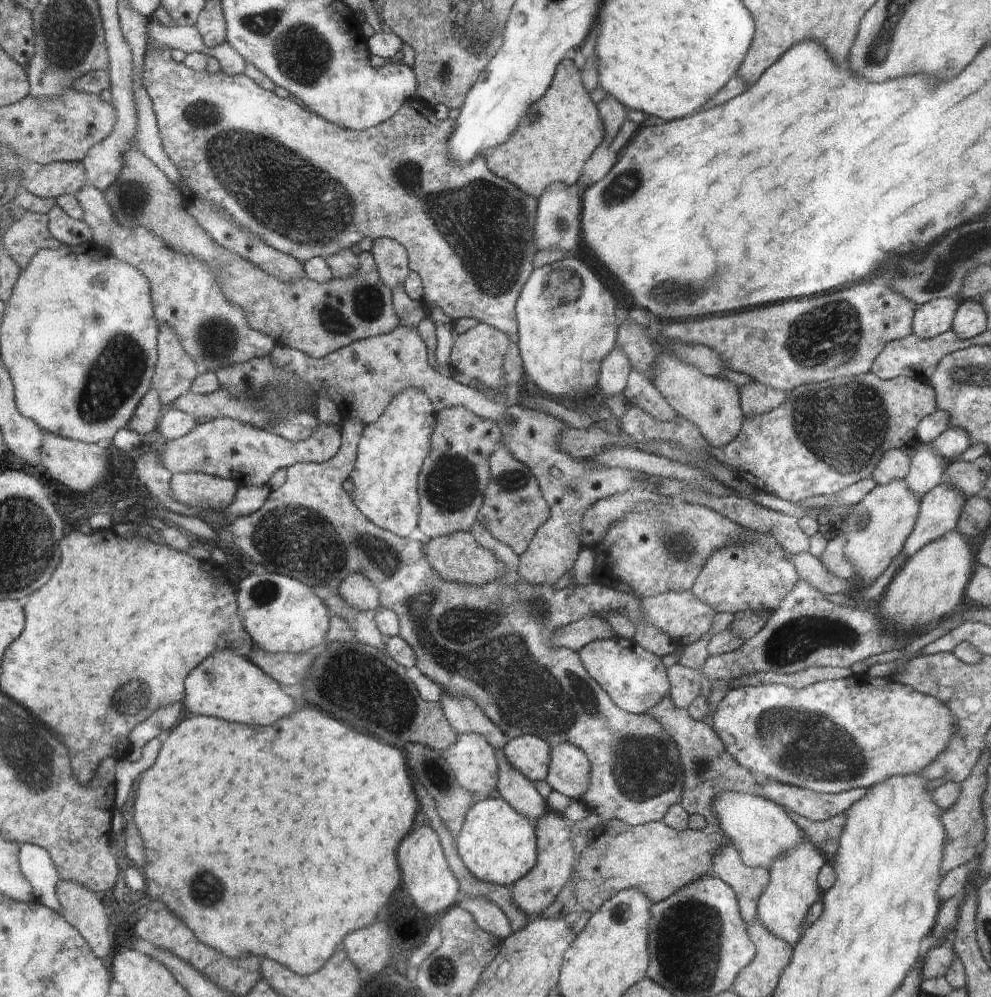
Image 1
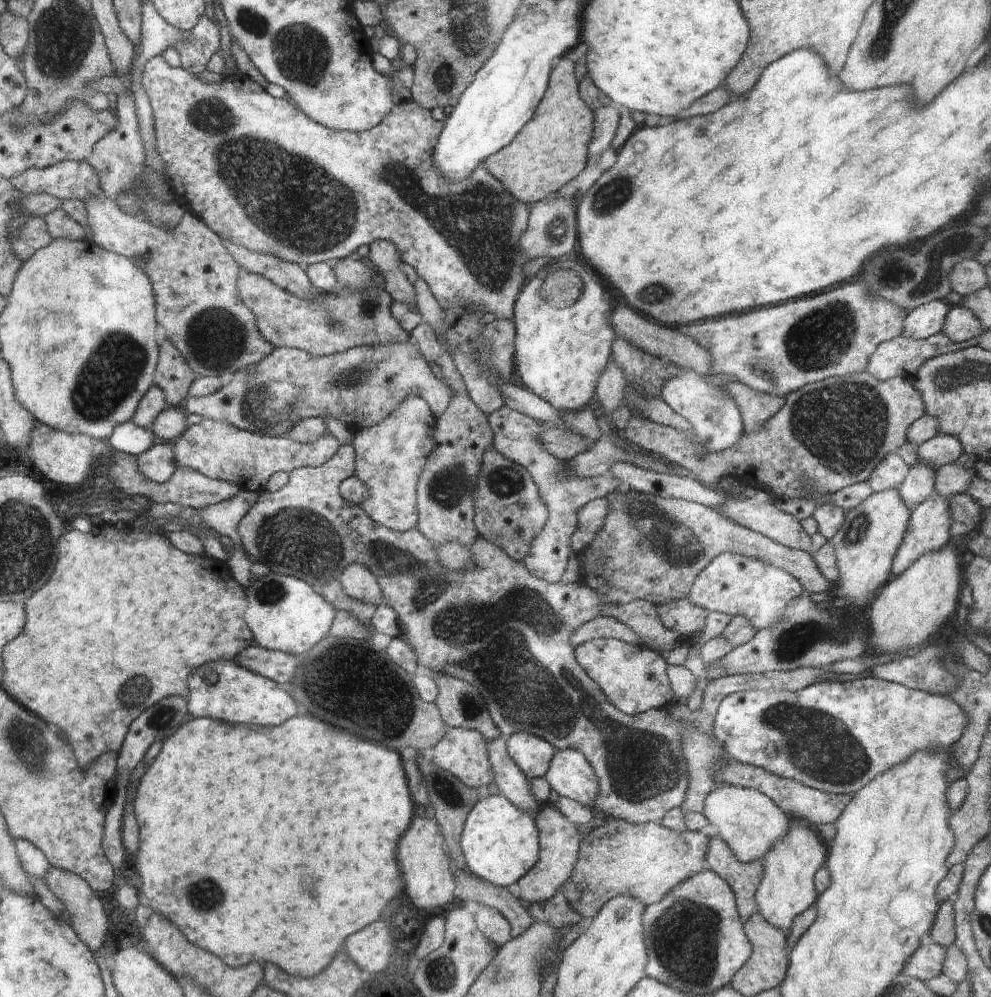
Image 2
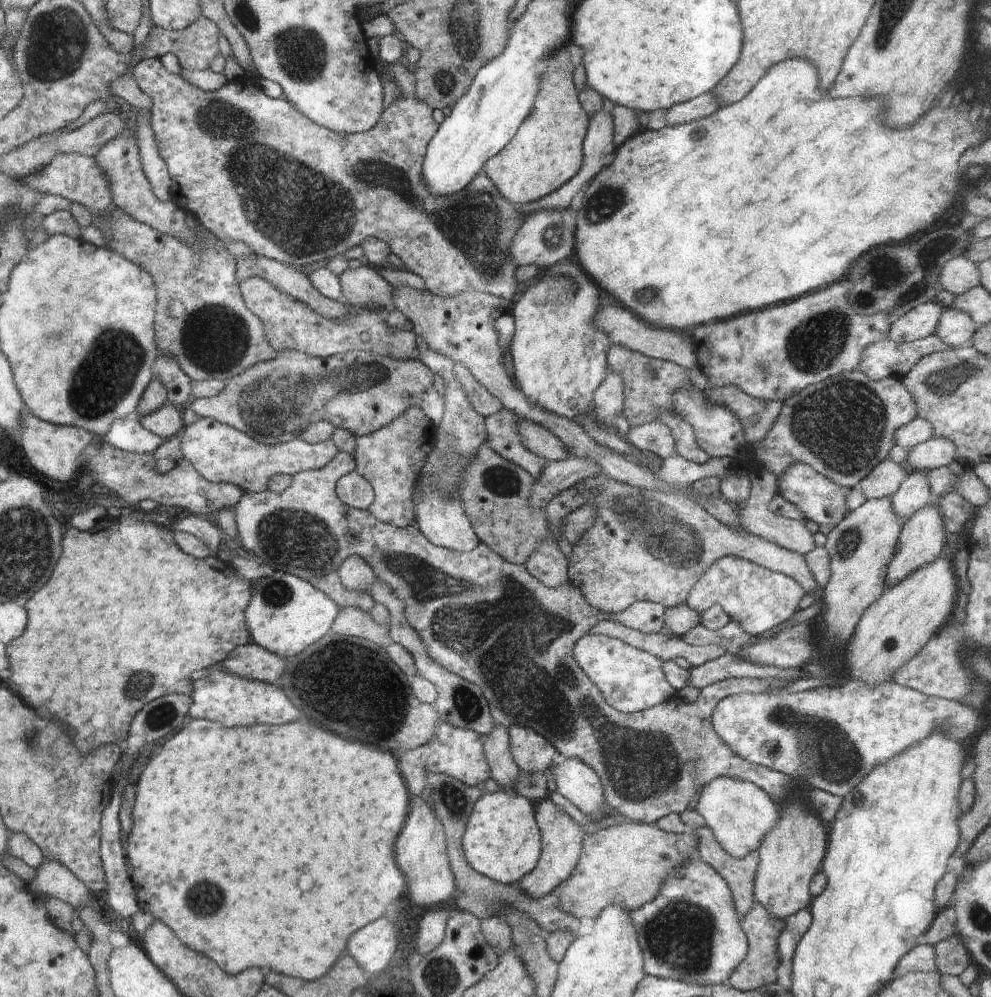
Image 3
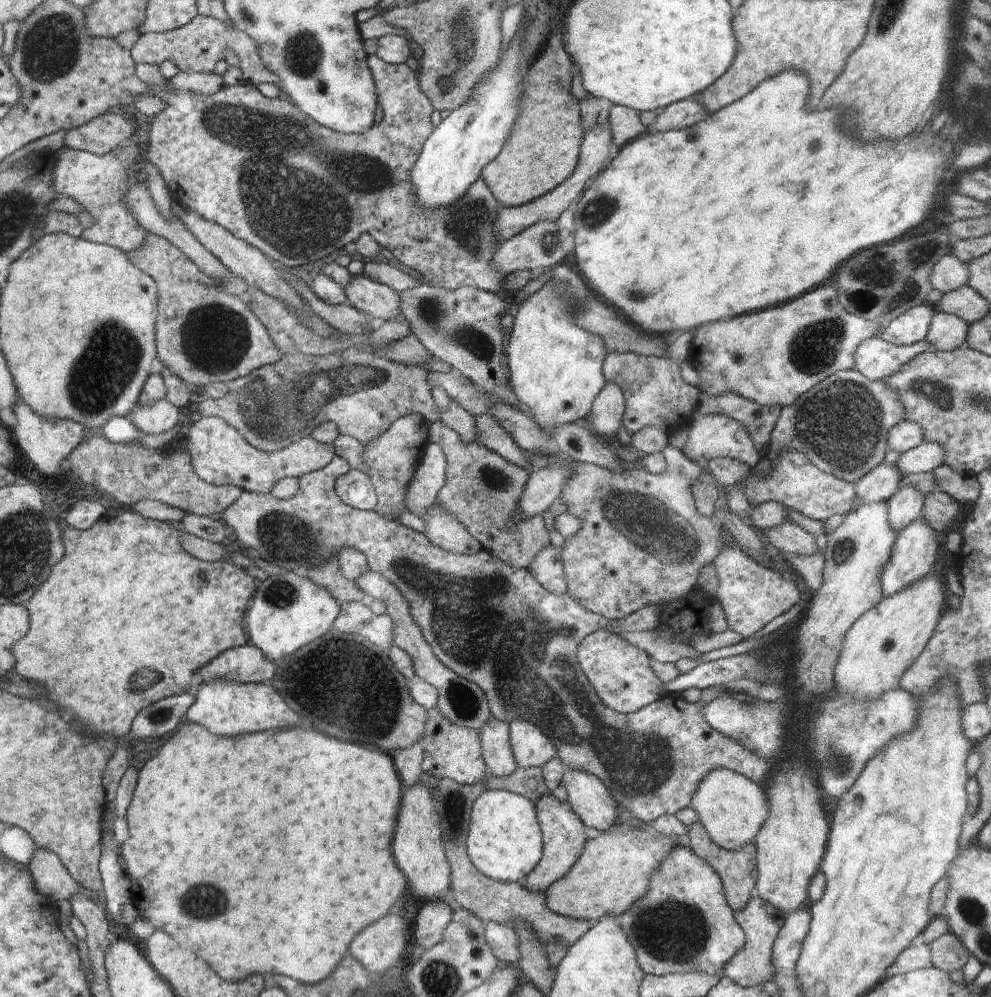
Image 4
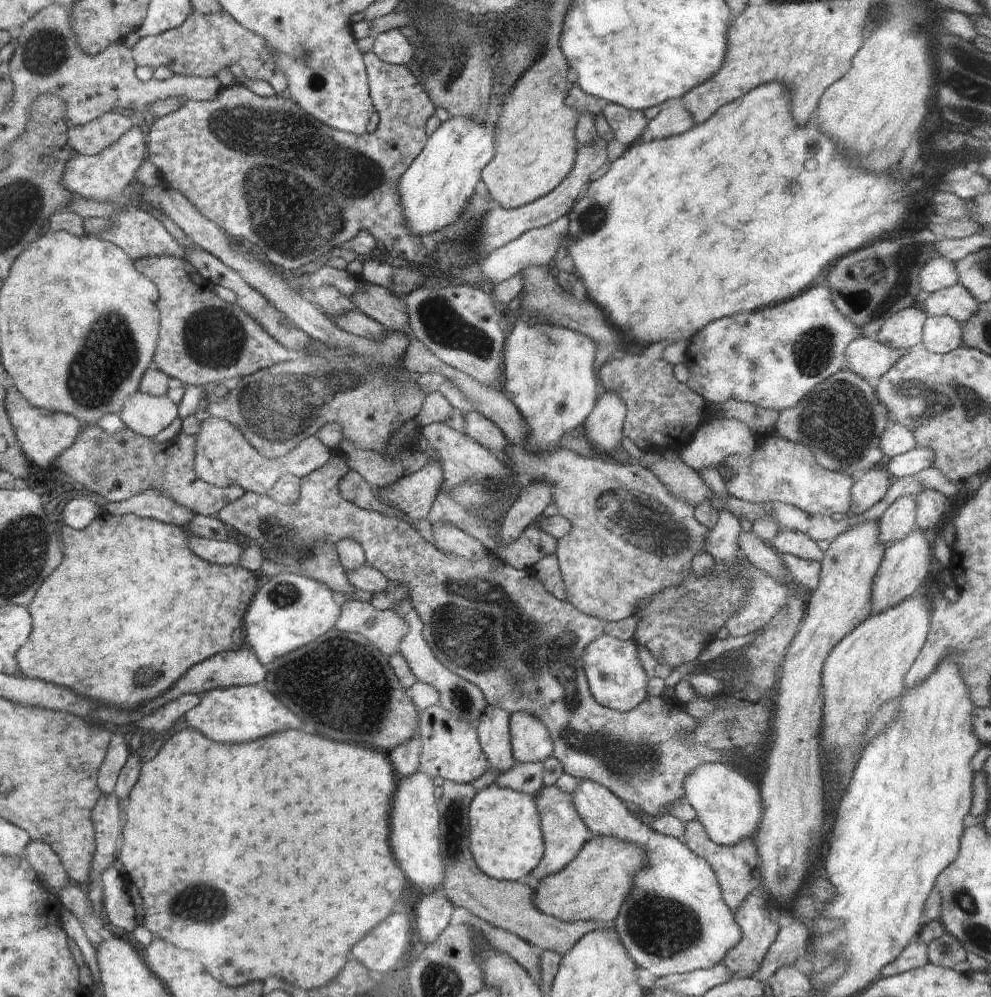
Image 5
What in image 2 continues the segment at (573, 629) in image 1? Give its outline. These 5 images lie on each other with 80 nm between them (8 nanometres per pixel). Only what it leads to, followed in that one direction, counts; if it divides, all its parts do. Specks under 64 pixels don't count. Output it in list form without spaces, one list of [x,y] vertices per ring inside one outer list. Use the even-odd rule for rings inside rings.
[[[602,616],[584,624],[571,637],[570,644],[576,649],[579,644],[597,638],[620,639],[630,644],[640,644],[638,635],[623,622],[612,617]]]

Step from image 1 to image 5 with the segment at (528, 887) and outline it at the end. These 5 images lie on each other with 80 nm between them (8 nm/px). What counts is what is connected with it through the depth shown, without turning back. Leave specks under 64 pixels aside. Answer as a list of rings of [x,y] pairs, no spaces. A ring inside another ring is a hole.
[[[556,785],[542,788],[538,793],[538,812],[541,818],[541,829],[544,840],[544,854],[538,866],[532,870],[532,874],[540,881],[548,878],[558,871],[564,870],[574,858],[579,854],[584,842],[592,832],[588,832],[585,820],[582,820],[576,805],[573,803],[573,796],[566,791],[562,791]]]

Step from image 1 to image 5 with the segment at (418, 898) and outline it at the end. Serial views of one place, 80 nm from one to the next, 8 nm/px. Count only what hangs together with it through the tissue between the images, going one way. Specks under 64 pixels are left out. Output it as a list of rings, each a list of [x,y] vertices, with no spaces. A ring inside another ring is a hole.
[[[419,768],[412,774],[399,777],[394,796],[394,856],[406,868],[406,878],[421,892],[441,891],[445,878],[442,846],[438,846],[438,806],[434,800],[434,784]]]

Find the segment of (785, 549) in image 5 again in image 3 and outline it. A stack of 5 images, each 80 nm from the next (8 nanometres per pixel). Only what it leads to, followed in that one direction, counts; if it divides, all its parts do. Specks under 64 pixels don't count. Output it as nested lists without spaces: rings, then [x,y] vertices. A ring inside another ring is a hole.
[[[762,471],[760,474],[749,473],[747,478],[751,484],[750,496],[746,499],[746,506],[739,510],[739,519],[744,530],[795,553],[809,553],[815,547],[815,542],[805,520],[787,519],[768,509],[769,502],[778,494],[777,476],[773,472]]]

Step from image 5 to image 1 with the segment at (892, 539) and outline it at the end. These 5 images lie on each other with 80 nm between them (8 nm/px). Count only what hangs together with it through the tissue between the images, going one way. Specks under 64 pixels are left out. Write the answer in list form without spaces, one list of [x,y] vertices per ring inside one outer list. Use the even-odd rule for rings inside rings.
[[[927,443],[916,444],[916,454],[910,461],[905,483],[916,497],[921,499],[927,492],[942,483],[942,474],[949,462],[938,456]]]

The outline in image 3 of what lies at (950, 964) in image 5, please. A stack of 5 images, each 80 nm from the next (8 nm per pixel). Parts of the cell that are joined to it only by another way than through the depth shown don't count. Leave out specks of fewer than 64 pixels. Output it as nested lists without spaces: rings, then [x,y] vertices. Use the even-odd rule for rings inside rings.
[[[958,934],[950,935],[935,944],[936,966],[941,975],[960,976],[972,958]]]

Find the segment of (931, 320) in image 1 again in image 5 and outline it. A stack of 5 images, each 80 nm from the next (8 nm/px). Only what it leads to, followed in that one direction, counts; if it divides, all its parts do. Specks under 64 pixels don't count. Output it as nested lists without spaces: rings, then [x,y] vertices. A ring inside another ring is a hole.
[[[918,306],[903,308],[883,322],[876,340],[893,349],[916,346],[921,343],[926,317]]]

